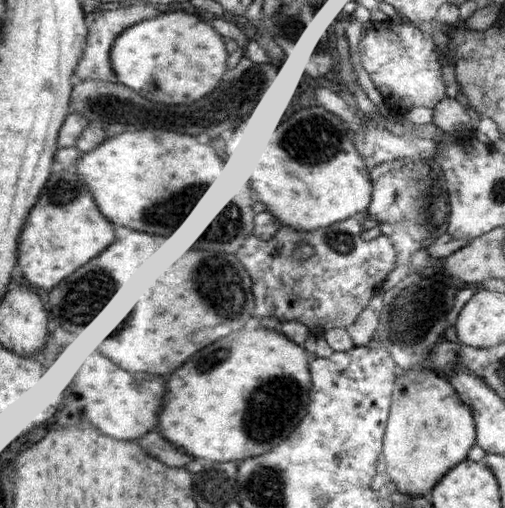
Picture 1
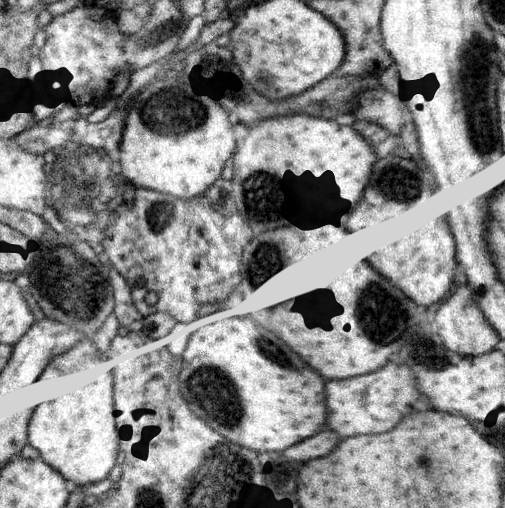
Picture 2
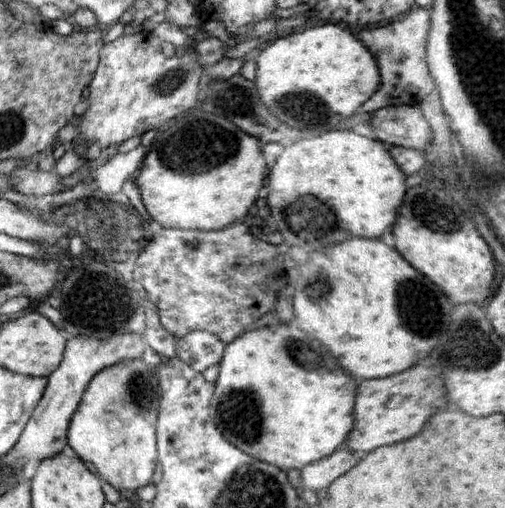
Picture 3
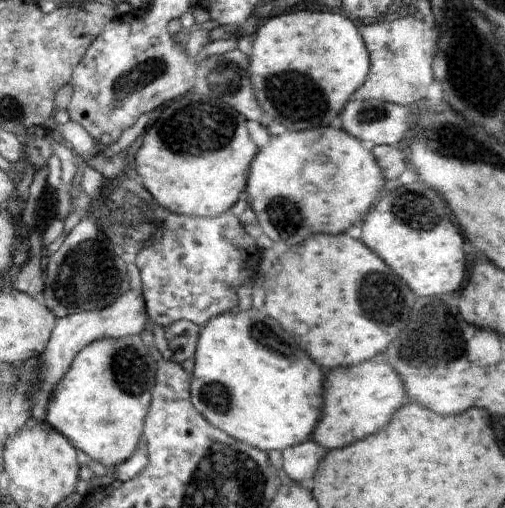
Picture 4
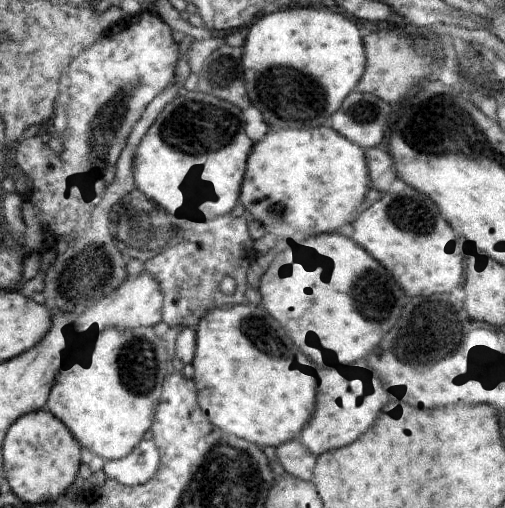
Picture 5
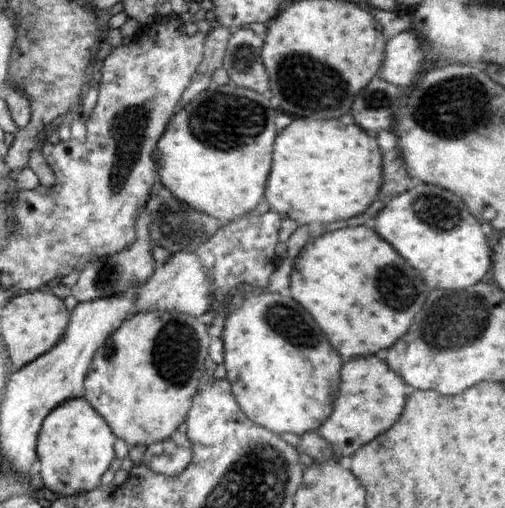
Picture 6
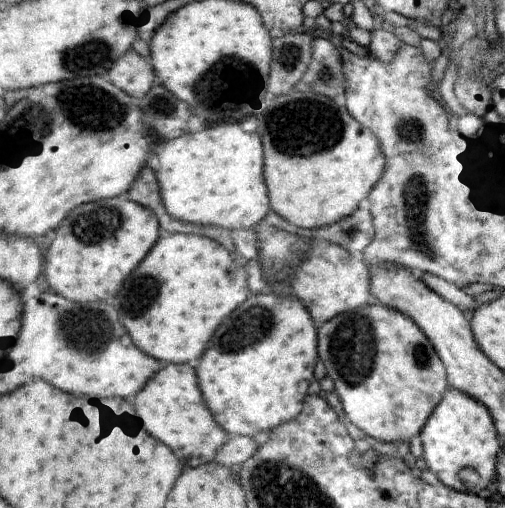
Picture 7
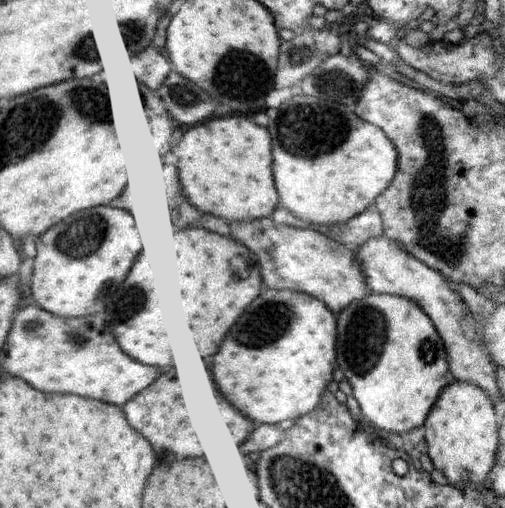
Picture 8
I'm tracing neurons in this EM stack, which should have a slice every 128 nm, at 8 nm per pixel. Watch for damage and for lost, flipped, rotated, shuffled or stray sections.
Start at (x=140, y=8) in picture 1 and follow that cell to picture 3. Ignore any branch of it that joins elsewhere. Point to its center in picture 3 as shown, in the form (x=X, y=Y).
(x=401, y=44)

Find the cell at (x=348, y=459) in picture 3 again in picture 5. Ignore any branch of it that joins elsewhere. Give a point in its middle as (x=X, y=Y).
(x=294, y=457)

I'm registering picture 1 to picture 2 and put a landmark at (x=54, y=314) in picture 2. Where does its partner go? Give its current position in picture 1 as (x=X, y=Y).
(x=438, y=325)

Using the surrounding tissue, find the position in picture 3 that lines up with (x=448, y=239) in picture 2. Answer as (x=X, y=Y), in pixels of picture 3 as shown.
(x=488, y=245)

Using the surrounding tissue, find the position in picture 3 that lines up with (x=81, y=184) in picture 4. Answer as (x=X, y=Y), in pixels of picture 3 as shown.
(x=81, y=209)

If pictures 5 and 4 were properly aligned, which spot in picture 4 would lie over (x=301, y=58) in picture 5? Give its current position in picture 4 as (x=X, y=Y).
(x=301, y=58)

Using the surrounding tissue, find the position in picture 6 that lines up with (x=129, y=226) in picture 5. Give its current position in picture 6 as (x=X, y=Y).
(x=157, y=221)

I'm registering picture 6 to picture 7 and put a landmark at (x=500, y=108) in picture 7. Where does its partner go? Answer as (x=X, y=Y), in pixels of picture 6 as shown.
(x=30, y=106)

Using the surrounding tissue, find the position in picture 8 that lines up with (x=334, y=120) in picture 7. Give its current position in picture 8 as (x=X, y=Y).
(x=341, y=121)

